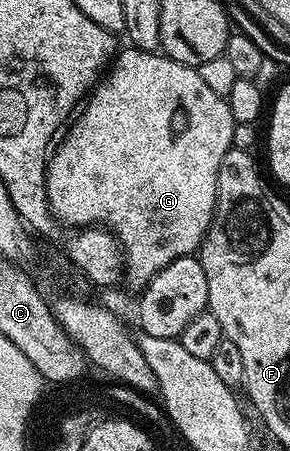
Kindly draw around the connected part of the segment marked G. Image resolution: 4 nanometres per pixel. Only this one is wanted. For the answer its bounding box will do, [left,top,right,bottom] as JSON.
[45,47,235,291]

